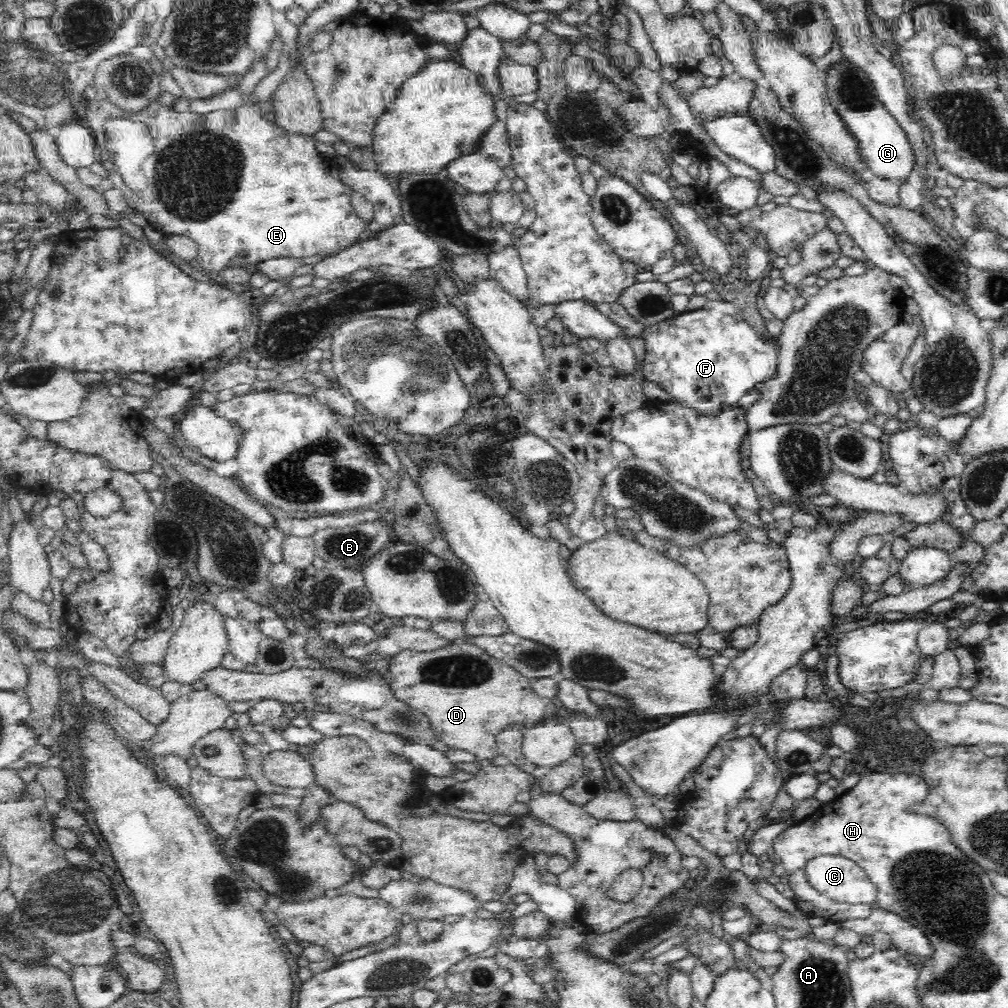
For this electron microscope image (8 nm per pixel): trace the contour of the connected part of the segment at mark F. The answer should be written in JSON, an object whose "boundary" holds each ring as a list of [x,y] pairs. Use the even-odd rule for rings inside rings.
{"boundary":[[[708,300],[706,304],[698,310],[686,310],[682,313],[676,314],[674,317],[670,317],[668,320],[648,325],[644,330],[644,348],[645,356],[642,362],[642,372],[650,382],[656,382],[659,384],[662,390],[666,390],[670,394],[672,400],[678,401],[683,406],[693,409],[700,415],[716,415],[718,411],[726,410],[730,406],[738,404],[738,400],[748,394],[748,390],[754,388],[758,382],[766,382],[770,380],[777,373],[777,343],[772,339],[770,335],[766,337],[759,336],[756,330],[754,330],[750,324],[748,324],[744,318],[742,318],[740,309],[733,303],[722,300]]]}

